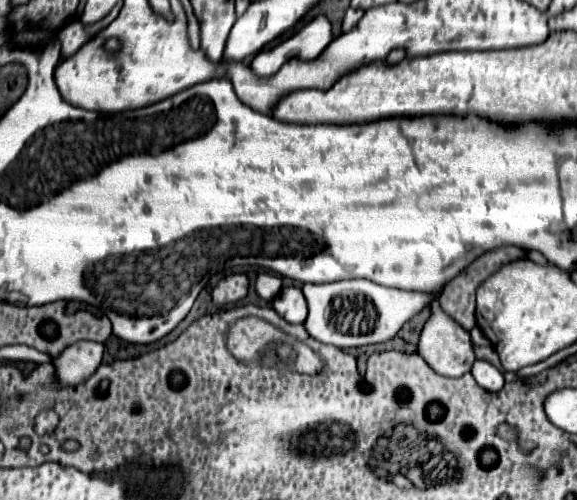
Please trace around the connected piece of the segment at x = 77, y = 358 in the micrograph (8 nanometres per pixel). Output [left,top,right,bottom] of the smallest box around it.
[52,341,104,387]

